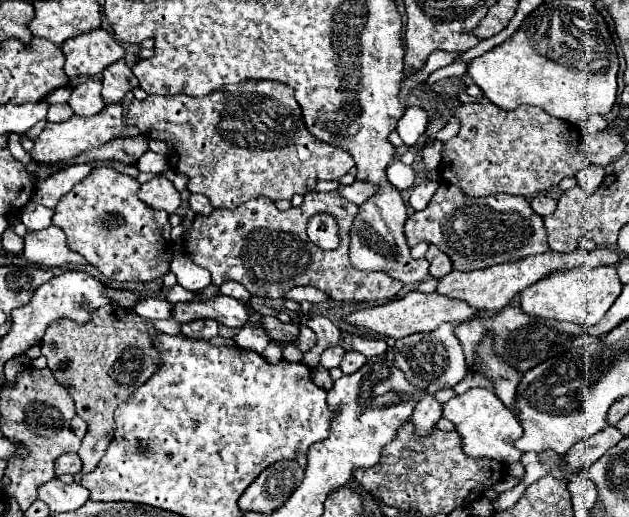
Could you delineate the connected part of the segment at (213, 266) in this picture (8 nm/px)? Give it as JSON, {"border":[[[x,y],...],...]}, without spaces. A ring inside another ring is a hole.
{"border":[[[311,191],[305,195],[305,201],[301,207],[291,207],[287,211],[279,211],[273,201],[269,199],[251,199],[249,203],[243,203],[241,207],[233,211],[217,211],[209,217],[197,215],[185,233],[185,253],[189,257],[197,257],[197,265],[209,269],[211,283],[221,285],[225,281],[237,281],[241,283],[251,295],[255,297],[269,297],[269,299],[283,299],[285,293],[299,285],[311,285],[321,291],[325,291],[331,299],[337,301],[385,301],[393,299],[401,291],[401,281],[395,281],[393,277],[385,273],[365,273],[357,271],[349,261],[349,231],[353,227],[353,219],[359,213],[359,207],[355,203],[349,203],[345,197],[341,197],[337,191],[317,193]],[[315,213],[333,213],[337,217],[337,223],[341,227],[341,247],[337,251],[325,251],[319,249],[315,243],[307,237],[307,219]]]}

